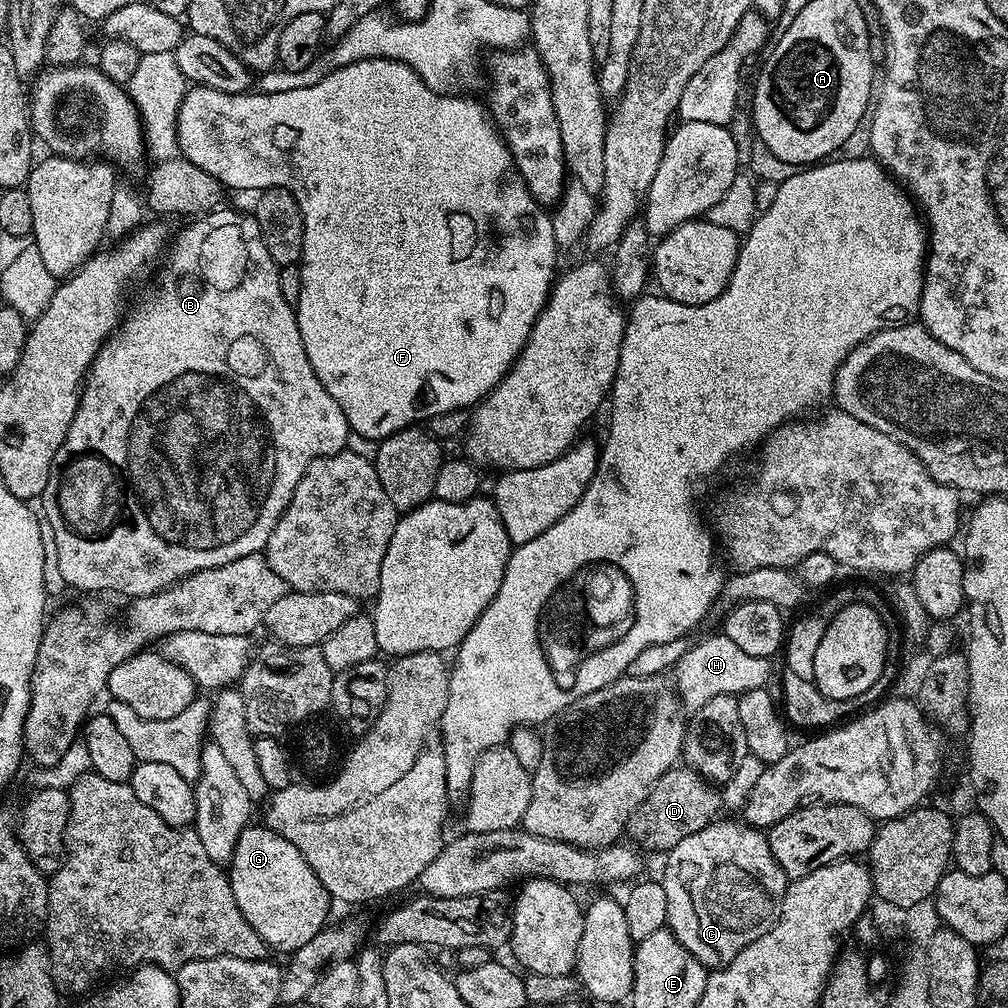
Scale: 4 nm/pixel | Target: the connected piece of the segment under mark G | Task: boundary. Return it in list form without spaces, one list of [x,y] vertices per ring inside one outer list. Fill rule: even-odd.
[[[249,826],[242,830],[238,846],[234,846],[234,858],[227,869],[228,881],[232,884],[238,910],[242,910],[246,922],[250,922],[254,930],[258,930],[260,937],[268,943],[269,949],[276,951],[277,948],[283,954],[291,954],[306,946],[306,942],[310,942],[310,938],[314,938],[314,934],[321,932],[329,923],[330,897],[322,882],[318,882],[318,874],[310,870],[310,862],[306,862],[306,858],[298,854],[298,846],[286,842],[282,834],[266,826],[259,827]]]

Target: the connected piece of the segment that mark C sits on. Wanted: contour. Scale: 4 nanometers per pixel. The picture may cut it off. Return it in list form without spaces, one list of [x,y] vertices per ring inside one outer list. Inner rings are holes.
[[[720,818],[698,830],[698,834],[682,838],[678,846],[667,852],[665,860],[668,861],[662,875],[668,915],[666,926],[676,935],[678,942],[682,942],[684,949],[709,970],[729,964],[743,948],[750,946],[750,942],[762,938],[762,934],[772,929],[790,883],[770,850],[767,835],[759,828],[736,820]]]

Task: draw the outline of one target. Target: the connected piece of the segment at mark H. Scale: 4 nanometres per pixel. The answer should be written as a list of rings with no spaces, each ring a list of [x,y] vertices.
[[[723,634],[708,636],[700,640],[689,652],[684,652],[677,662],[680,671],[678,695],[685,713],[691,714],[702,710],[710,698],[719,696],[739,697],[741,692],[758,690],[769,682],[768,675],[772,668],[769,658],[758,658],[754,654],[745,654],[735,642],[730,642]]]

